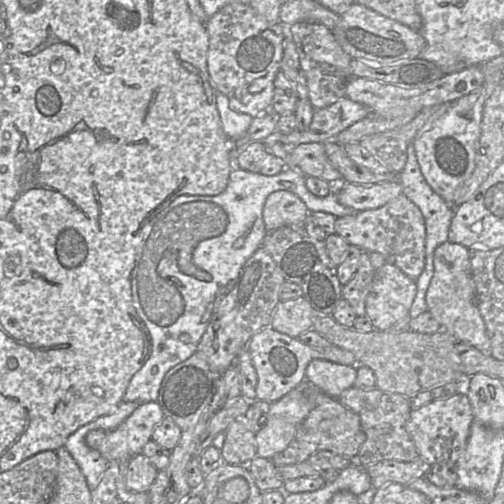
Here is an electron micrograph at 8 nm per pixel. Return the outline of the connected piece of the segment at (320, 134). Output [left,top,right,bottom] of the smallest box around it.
[260,97,370,148]

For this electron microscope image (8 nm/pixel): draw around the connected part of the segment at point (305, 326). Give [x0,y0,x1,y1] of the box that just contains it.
[270,297,315,338]

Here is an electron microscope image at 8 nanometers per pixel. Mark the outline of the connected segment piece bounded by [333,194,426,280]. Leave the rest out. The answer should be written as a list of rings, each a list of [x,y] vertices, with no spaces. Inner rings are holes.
[[[403,194],[381,208],[338,218],[334,224],[333,234],[341,236],[350,246],[359,247],[364,252],[381,254],[386,264],[396,266],[413,280],[416,280],[424,270],[426,260],[424,217],[420,209]]]

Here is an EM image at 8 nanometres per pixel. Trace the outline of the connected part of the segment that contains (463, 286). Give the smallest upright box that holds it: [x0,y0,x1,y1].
[425,242,490,354]

